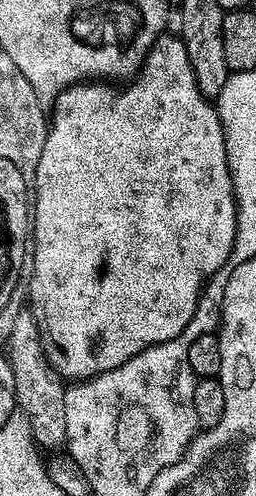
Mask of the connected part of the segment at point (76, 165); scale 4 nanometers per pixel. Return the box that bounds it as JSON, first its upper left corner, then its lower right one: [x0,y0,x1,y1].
[28,33,237,381]

